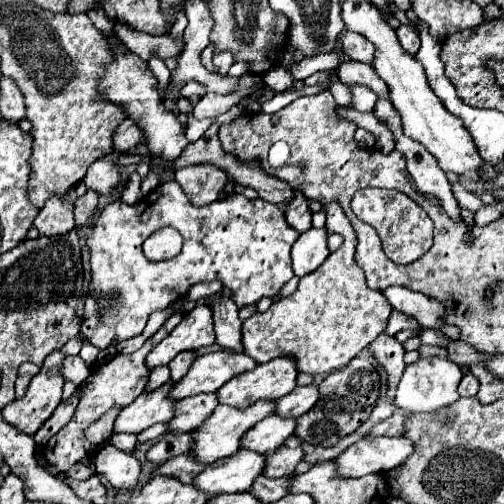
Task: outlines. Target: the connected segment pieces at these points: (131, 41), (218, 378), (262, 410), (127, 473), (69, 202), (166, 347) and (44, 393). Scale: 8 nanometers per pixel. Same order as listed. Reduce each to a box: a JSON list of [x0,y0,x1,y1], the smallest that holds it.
[[114,23,184,61],[172,349,258,401],[192,401,276,463],[94,445,140,491],[34,183,86,235],[146,305,214,367],[2,349,66,435]]

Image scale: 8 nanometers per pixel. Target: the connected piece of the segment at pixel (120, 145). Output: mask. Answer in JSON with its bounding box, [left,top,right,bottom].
[114,119,144,153]

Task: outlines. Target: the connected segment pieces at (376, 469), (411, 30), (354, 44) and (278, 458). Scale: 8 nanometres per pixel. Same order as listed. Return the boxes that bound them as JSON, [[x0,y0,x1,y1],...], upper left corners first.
[[336,437,414,477],[396,23,420,55],[342,33,376,63],[264,435,304,479]]

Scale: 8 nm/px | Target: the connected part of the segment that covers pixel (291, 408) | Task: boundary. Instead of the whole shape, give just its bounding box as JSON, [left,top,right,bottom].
[278,385,320,417]

